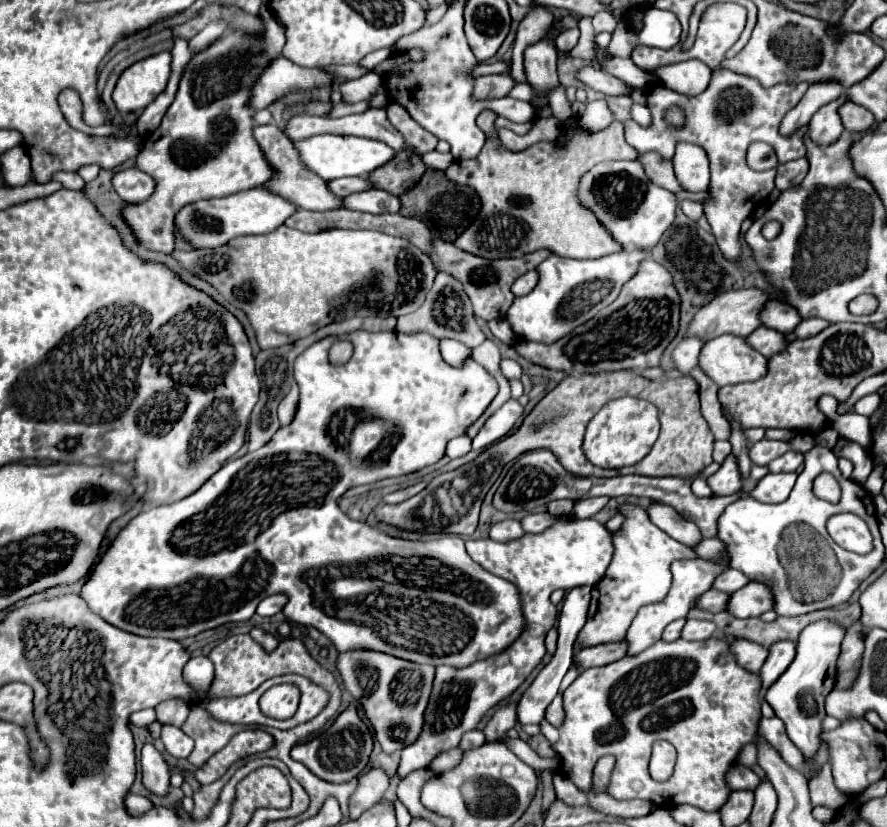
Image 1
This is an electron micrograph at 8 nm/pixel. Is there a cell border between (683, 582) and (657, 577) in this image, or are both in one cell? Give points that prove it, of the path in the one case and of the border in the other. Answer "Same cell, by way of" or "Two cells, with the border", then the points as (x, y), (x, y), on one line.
Two cells, with the border (625, 639), (639, 609), (648, 604), (661, 602), (666, 597), (669, 587), (671, 587), (672, 562), (699, 557)

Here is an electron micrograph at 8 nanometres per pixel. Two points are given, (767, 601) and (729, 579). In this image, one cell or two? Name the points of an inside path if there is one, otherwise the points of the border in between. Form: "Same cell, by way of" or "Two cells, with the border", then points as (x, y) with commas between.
Two cells, with the border (731, 593), (736, 593), (738, 590), (740, 590), (740, 588), (743, 588), (744, 586), (746, 586), (746, 584), (749, 584), (751, 581)

